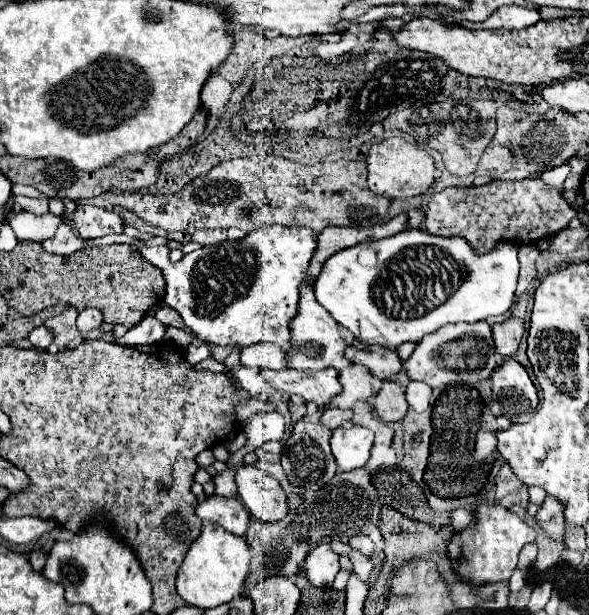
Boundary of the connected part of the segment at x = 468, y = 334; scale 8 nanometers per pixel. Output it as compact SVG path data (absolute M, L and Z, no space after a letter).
M487 321L445 325L437 333L425 335L411 357L403 363L409 381L423 381L431 389L447 389L453 385L475 385L479 379L489 379L495 369L495 345Z

